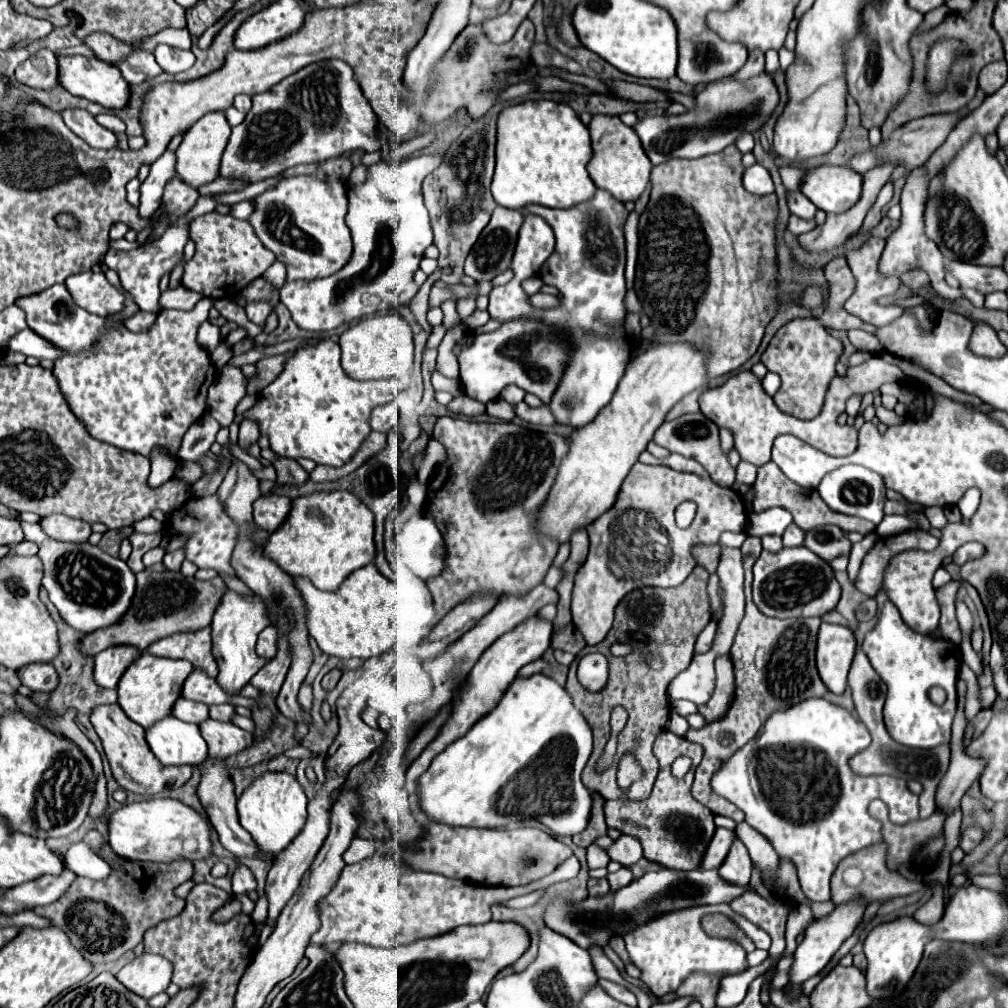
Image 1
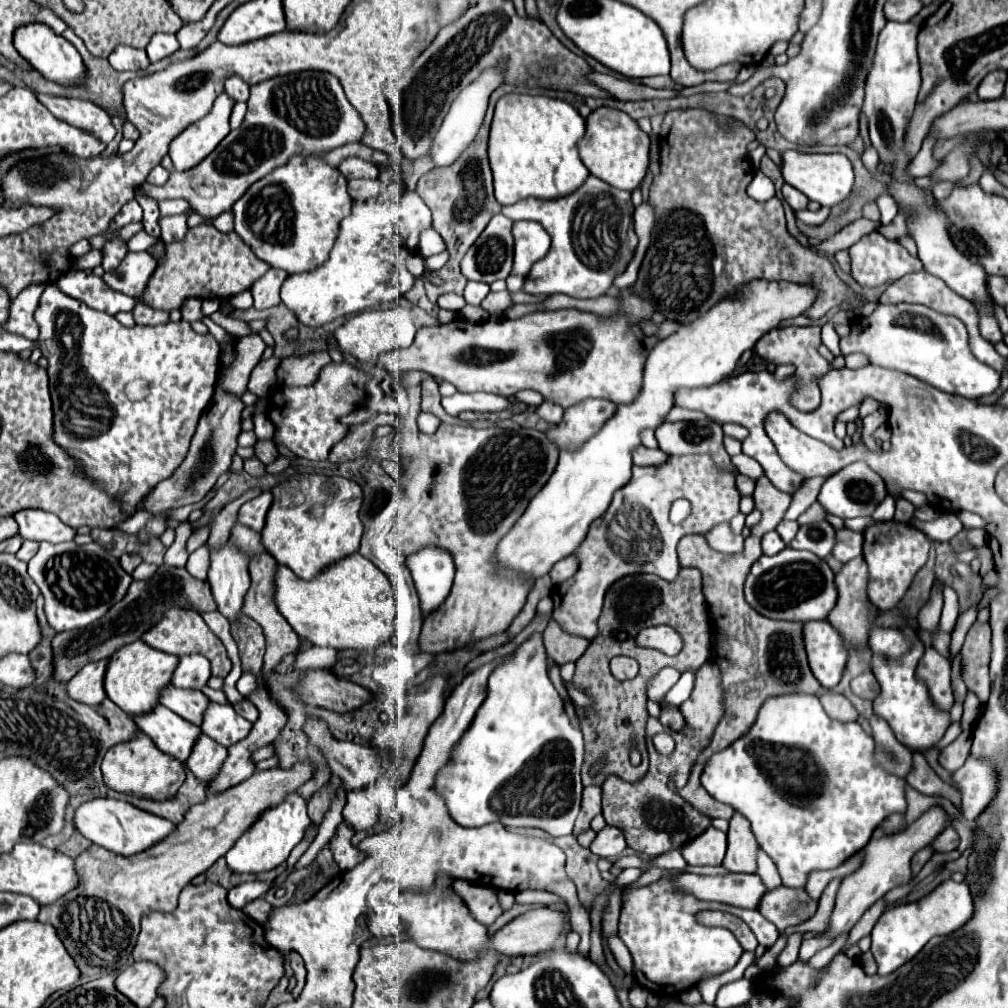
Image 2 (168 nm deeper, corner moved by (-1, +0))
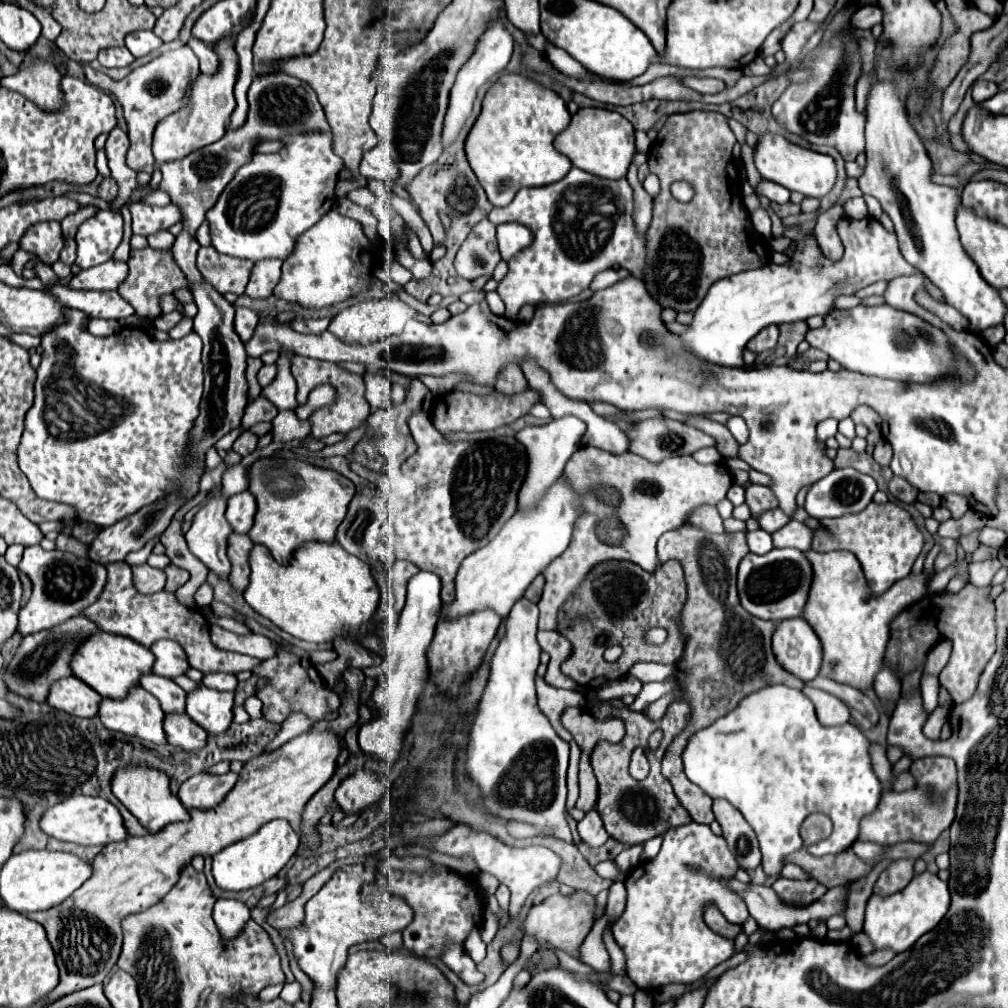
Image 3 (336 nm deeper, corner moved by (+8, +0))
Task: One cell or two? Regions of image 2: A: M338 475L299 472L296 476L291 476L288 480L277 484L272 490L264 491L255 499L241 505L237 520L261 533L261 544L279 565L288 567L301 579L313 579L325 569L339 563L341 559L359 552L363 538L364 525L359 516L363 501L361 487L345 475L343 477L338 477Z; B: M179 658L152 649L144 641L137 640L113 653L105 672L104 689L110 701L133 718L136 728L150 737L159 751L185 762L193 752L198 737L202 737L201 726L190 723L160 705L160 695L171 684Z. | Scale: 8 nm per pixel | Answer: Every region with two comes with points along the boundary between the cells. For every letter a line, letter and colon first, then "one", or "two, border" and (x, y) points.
A: two, border (270, 491), (272, 501), (266, 513), (264, 527), (260, 532)
B: two, border (159, 704), (150, 712), (145, 712), (133, 718)

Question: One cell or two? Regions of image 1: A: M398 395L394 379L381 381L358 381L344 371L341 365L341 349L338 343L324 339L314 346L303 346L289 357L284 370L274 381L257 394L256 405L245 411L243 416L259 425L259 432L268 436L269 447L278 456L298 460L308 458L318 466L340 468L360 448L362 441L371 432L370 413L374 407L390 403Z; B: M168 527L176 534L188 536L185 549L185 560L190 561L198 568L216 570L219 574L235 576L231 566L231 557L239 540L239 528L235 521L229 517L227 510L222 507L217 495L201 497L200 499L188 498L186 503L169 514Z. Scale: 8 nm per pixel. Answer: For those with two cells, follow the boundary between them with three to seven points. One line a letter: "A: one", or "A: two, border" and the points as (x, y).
A: one
B: one

